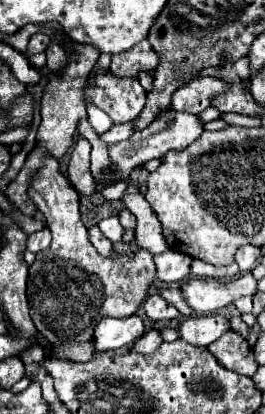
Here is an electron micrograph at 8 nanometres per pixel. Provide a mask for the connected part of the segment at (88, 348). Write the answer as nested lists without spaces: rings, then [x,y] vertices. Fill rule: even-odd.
[[[45,158],[43,168],[31,182],[31,198],[35,198],[35,204],[39,212],[47,220],[47,228],[53,234],[53,242],[47,250],[37,254],[37,260],[29,266],[29,278],[27,278],[27,300],[33,324],[43,334],[47,344],[51,346],[51,356],[71,362],[87,362],[95,354],[95,348],[91,344],[93,330],[101,318],[115,316],[125,318],[129,314],[135,314],[143,300],[149,296],[149,288],[155,282],[155,264],[153,256],[147,250],[139,250],[133,256],[125,256],[115,252],[111,258],[101,256],[93,244],[87,238],[87,228],[81,222],[79,216],[79,194],[69,184],[69,180],[59,172],[59,162],[55,158]]]

